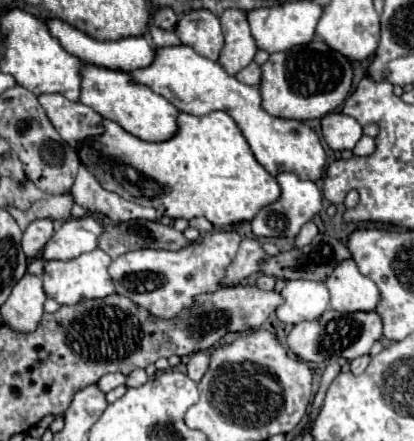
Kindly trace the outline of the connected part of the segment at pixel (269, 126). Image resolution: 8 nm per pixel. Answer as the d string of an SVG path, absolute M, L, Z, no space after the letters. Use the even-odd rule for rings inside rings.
M180 45L180 47L162 47L156 51L158 55L150 67L142 71L132 71L132 79L136 83L148 85L154 93L168 99L182 113L206 115L212 111L226 111L240 127L256 161L270 175L290 171L300 179L310 179L310 181L316 181L324 175L326 153L316 133L302 121L272 117L270 113L266 113L260 105L262 95L258 87L240 83L236 77L228 75L218 61L198 55L192 47Z

